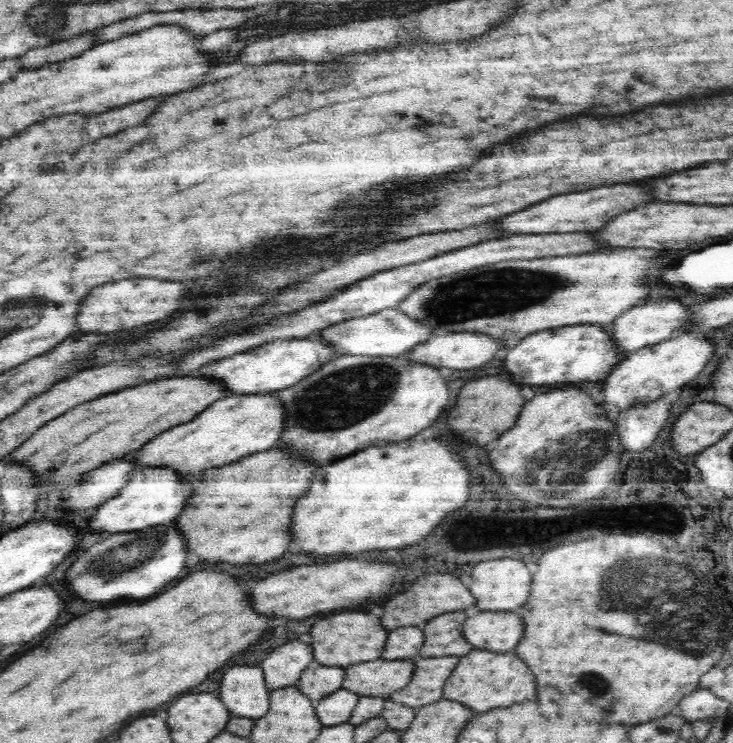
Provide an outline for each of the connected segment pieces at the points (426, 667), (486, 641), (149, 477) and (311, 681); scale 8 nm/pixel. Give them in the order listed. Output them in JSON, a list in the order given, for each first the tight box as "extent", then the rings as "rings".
[{"extent":[392,656,460,707],"rings":[[[442,656],[442,658],[420,658],[416,660],[416,672],[410,684],[393,692],[392,701],[410,707],[422,707],[432,704],[442,698],[442,688],[460,658],[456,656]]]},{"extent":[464,611,524,652],"rings":[[[479,611],[466,620],[464,636],[474,648],[508,652],[524,636],[524,622],[512,612]]]},{"extent":[87,468,194,535],"rings":[[[170,468],[137,469],[116,497],[107,500],[92,513],[87,528],[90,531],[88,535],[102,535],[102,532],[112,532],[112,534],[130,532],[154,524],[174,522],[182,514],[192,494],[194,494],[194,486]]]},{"extent":[296,660,345,702],"rings":[[[314,660],[310,668],[306,668],[300,676],[296,687],[314,702],[326,698],[329,694],[342,688],[345,672],[342,667],[322,666]]]}]

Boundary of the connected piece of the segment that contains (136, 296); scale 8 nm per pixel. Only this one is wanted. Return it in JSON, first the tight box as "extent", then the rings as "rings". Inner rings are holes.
{"extent":[75,278,188,334],"rings":[[[134,278],[134,280],[102,284],[100,288],[90,290],[84,302],[80,304],[80,310],[75,318],[76,332],[80,330],[84,334],[92,334],[92,332],[106,334],[106,332],[128,330],[128,328],[136,328],[136,326],[166,318],[168,314],[176,312],[186,290],[188,290],[186,284],[154,280],[154,278]]]}

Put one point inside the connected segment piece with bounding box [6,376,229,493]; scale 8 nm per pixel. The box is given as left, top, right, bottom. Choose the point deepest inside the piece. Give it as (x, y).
(113, 426)

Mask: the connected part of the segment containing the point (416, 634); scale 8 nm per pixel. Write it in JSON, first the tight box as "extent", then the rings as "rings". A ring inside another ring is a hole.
{"extent":[382,626,424,660],"rings":[[[414,626],[414,628],[392,630],[382,656],[386,660],[402,660],[402,658],[416,656],[424,644],[424,633],[420,628],[422,627]]]}

